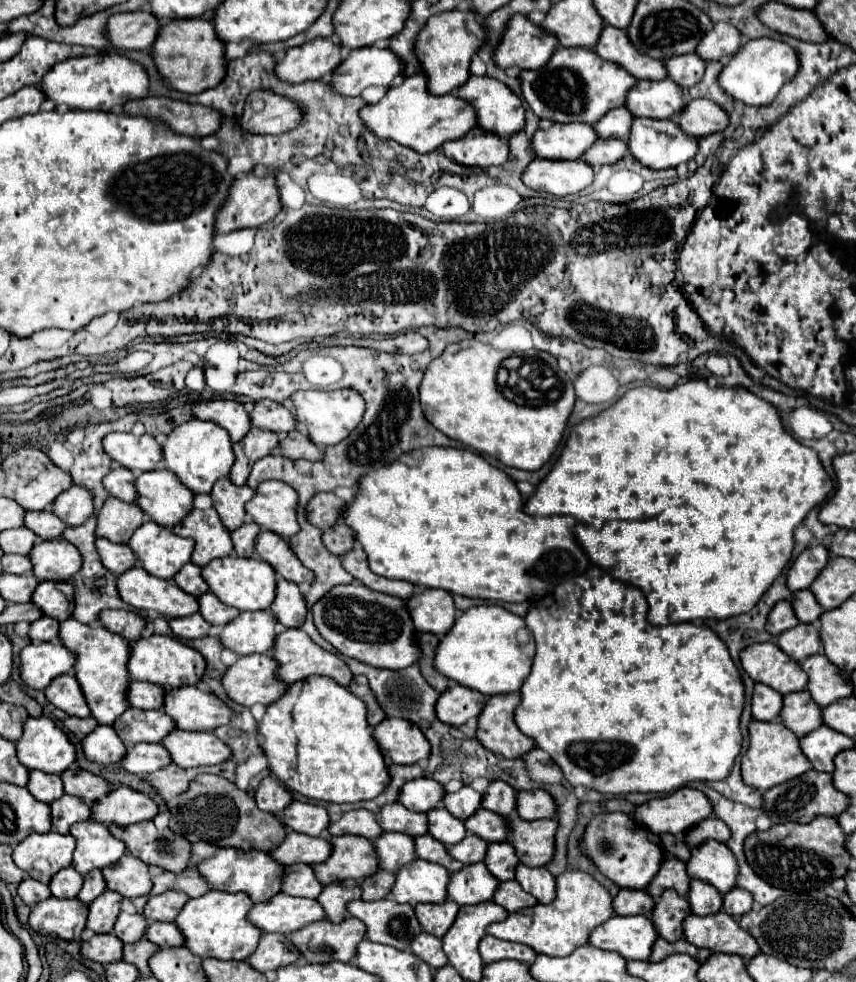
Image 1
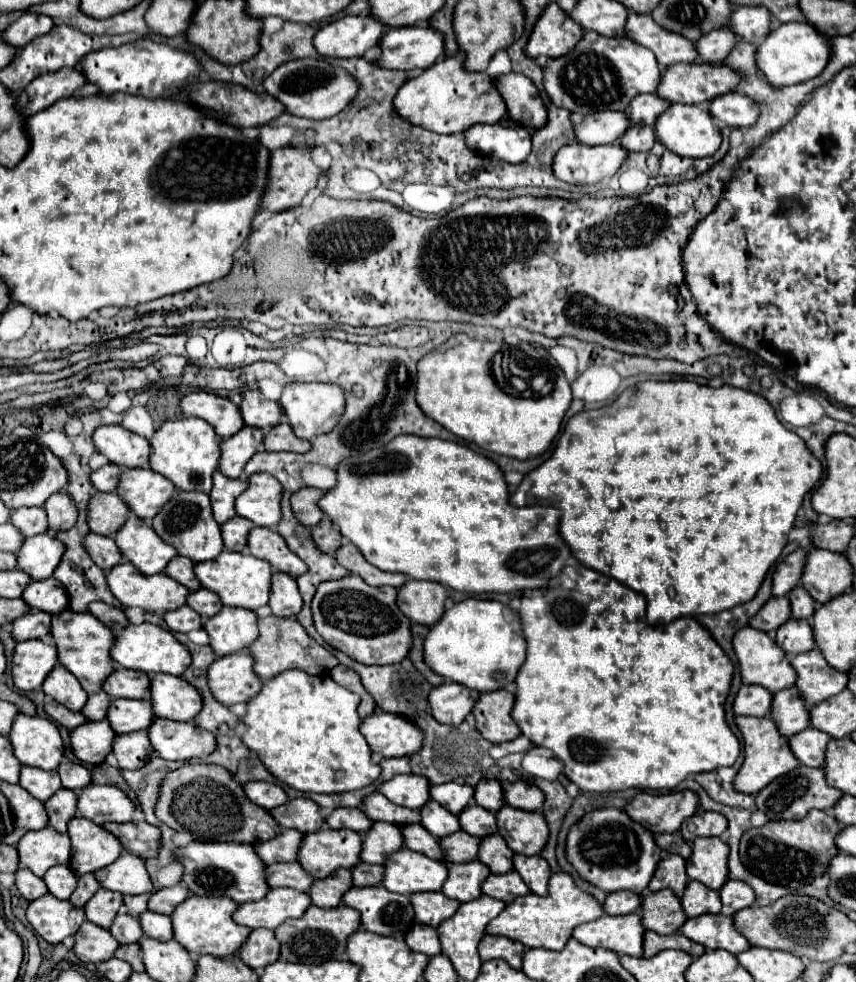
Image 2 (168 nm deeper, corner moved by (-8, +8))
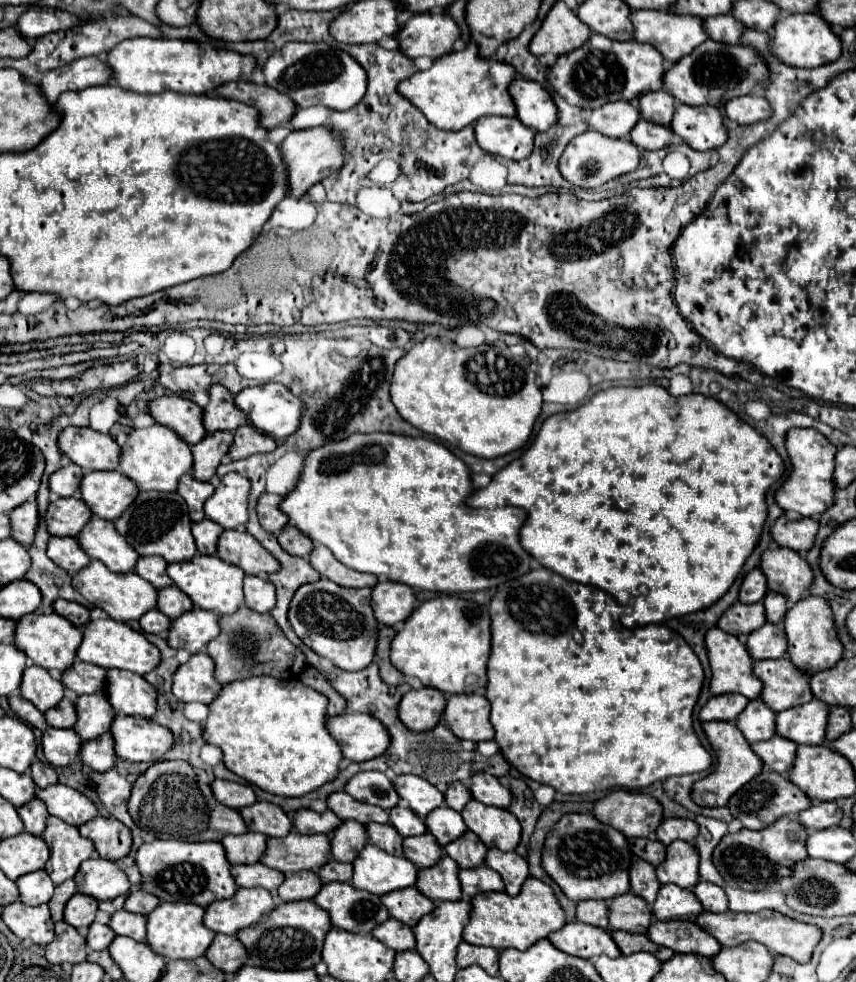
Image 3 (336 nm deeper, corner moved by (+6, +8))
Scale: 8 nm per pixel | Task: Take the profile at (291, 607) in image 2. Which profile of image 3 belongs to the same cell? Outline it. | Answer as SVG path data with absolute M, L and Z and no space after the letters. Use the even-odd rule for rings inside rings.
M247 575L243 591L245 591L247 607L257 613L269 613L277 603L277 593L269 579L261 579L257 575Z

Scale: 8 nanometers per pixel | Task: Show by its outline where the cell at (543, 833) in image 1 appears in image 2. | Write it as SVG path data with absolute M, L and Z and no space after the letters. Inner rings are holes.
M503 805L499 813L495 813L495 819L499 835L505 839L513 853L539 855L541 849L545 847L549 829L541 813Z

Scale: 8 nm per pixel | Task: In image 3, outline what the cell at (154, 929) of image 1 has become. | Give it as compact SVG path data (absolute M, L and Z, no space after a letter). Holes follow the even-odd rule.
M121 909L121 911L117 911L111 917L109 927L117 935L127 935L127 937L133 937L135 941L145 941L145 935L147 935L147 917Z

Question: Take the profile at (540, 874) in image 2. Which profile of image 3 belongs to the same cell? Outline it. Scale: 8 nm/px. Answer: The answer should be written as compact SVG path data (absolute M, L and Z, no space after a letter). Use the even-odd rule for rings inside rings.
M489 849L485 863L495 869L505 883L505 893L517 895L521 891L523 881L529 877L529 865L527 859L523 859L519 853L503 853L499 849Z

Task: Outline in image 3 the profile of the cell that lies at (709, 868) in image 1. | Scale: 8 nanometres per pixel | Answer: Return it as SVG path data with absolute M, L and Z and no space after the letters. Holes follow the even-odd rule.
M673 841L667 847L667 859L657 867L661 883L675 883L683 889L693 889L699 883L697 847L687 841Z

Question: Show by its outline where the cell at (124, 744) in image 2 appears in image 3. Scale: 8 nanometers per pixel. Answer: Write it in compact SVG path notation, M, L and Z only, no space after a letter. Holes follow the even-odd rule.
M103 733L97 739L85 741L83 747L81 747L81 755L79 757L93 771L99 771L99 773L109 771L115 765L115 761L117 761L115 745L113 745L113 735L111 733Z

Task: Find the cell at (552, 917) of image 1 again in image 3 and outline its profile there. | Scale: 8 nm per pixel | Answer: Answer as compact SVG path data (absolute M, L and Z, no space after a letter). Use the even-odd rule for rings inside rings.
M529 877L523 883L521 893L517 897L491 891L491 893L475 895L471 899L471 905L473 905L473 911L471 911L469 923L463 931L463 939L473 945L487 945L487 947L495 947L499 951L503 951L507 947L525 951L531 945L535 945L537 941L549 937L553 931L557 931L565 925L565 911L559 905L553 889L535 877Z

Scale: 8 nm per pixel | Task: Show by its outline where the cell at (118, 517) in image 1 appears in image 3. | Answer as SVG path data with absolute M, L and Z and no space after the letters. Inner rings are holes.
M63 497L55 499L45 515L47 529L51 535L59 537L77 537L83 527L91 521L93 513L81 497Z

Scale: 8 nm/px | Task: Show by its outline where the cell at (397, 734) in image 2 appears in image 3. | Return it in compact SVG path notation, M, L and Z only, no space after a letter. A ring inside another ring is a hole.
M345 711L339 717L329 717L327 719L327 729L337 739L339 747L343 749L345 759L351 759L351 761L375 759L375 757L383 755L389 747L389 731L385 731L385 727L381 727L381 723L377 723L377 719L369 717L369 715Z

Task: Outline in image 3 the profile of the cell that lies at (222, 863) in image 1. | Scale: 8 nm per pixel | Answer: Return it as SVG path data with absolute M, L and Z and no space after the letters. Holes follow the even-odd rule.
M157 839L143 843L137 851L137 865L143 875L143 889L157 895L161 901L185 901L207 907L217 899L231 899L239 889L231 875L225 847L219 841L185 843L177 839Z

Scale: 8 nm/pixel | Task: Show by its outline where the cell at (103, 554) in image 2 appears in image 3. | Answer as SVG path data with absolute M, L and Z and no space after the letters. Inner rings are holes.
M51 537L47 551L59 567L69 571L69 575L79 573L83 567L91 563L91 557L83 551L75 537Z

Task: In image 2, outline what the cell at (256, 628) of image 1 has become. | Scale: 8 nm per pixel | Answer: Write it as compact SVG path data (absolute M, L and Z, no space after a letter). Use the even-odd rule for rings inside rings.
M223 607L217 615L203 623L203 629L209 635L209 647L217 657L243 651L259 635L257 615L235 607Z

